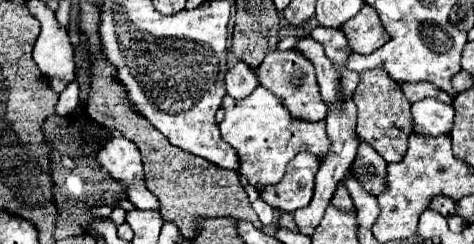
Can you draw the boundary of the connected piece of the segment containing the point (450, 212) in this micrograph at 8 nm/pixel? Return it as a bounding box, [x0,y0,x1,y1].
[430,196,458,218]

